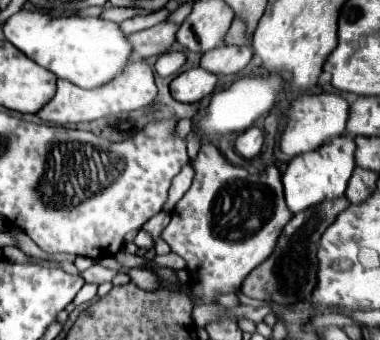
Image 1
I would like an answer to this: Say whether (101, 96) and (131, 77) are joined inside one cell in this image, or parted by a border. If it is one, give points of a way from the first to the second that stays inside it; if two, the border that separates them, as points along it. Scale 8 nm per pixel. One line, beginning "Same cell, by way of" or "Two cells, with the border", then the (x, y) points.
Same cell, by way of (120, 91)

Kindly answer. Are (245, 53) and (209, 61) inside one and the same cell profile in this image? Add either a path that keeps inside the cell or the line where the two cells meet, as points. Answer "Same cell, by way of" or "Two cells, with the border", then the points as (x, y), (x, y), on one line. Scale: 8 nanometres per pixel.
Same cell, by way of (232, 55)

